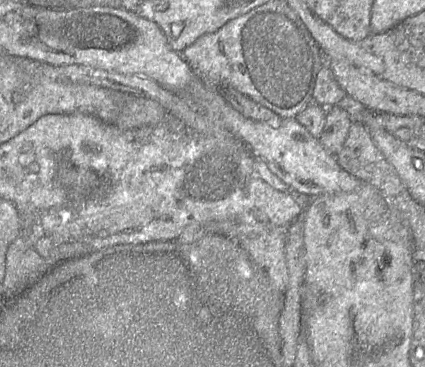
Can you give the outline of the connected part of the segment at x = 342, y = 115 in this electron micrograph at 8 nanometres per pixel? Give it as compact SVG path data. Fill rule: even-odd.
M341 105L328 107L325 126L319 140L332 156L337 156L341 151L351 123L352 116L349 109Z

